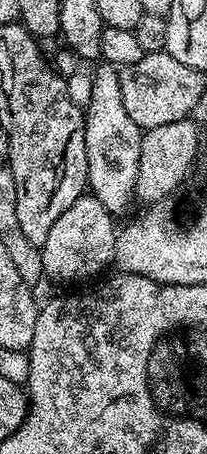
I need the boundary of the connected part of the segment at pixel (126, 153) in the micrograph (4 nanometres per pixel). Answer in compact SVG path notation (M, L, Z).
M99 62L90 79L90 100L84 103L84 153L86 154L86 181L89 194L98 198L110 214L119 217L135 202L142 128L128 117L120 94L119 68Z

